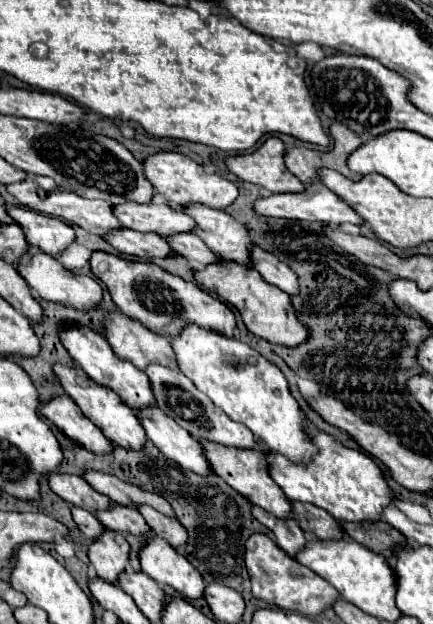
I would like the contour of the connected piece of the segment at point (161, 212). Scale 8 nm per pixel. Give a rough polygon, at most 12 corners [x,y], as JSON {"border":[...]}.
{"border":[[166,202],[114,206],[118,220],[138,232],[172,236],[196,222]]}

